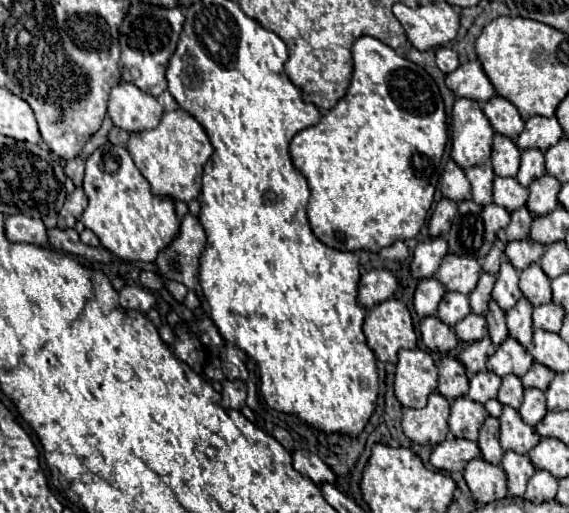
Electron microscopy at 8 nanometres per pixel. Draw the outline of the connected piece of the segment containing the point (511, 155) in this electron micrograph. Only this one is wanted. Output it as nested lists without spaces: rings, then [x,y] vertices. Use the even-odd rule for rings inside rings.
[[[500,133],[494,135],[492,169],[496,177],[514,177],[520,167],[520,149],[516,143]]]

